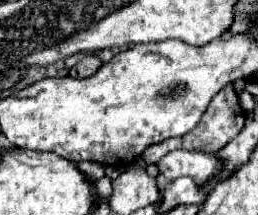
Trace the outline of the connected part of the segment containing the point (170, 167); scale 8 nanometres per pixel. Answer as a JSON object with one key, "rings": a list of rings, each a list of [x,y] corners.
{"rings":[[[175,150],[163,156],[157,162],[157,168],[163,176],[193,176],[203,184],[203,180],[211,180],[211,176],[215,176],[215,168],[219,168],[217,160],[217,156],[207,156],[203,152]]]}

